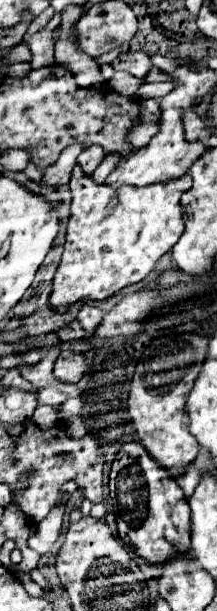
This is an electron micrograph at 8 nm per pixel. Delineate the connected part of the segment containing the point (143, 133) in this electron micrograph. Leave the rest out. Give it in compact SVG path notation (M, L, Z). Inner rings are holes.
M138 123L138 127L134 125L134 127L128 131L128 137L130 137L130 139L126 139L126 141L128 141L128 143L134 147L134 151L136 151L136 147L144 147L154 133L156 133L156 123Z

